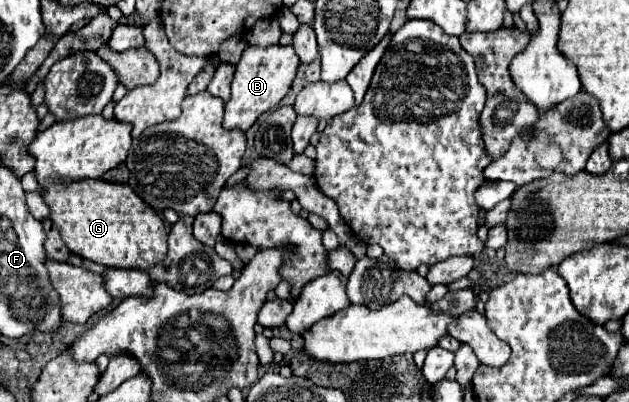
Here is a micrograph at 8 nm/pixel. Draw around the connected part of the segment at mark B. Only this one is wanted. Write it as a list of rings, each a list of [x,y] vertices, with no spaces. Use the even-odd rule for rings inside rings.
[[[275,43],[273,47],[249,45],[243,51],[243,57],[235,69],[235,77],[231,83],[231,99],[225,103],[223,127],[247,131],[259,119],[261,113],[277,107],[279,101],[287,95],[295,79],[297,67],[299,67],[299,59],[297,53],[293,51],[293,45],[279,45],[279,43]]]

